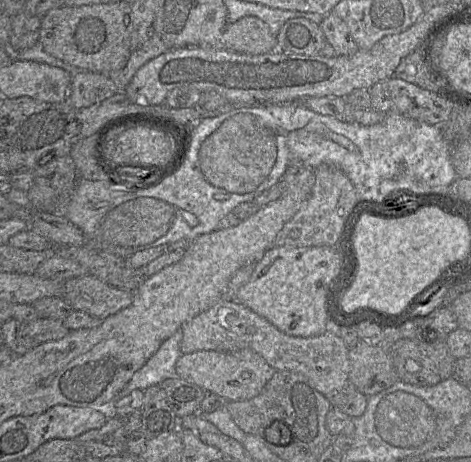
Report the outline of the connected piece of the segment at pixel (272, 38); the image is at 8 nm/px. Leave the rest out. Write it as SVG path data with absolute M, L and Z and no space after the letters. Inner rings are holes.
M245 16L227 25L222 43L229 50L248 54L264 54L278 49L276 36L255 16Z

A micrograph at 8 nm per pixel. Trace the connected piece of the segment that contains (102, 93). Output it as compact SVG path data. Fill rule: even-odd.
M85 71L72 76L68 101L75 109L89 107L119 92L106 74Z

